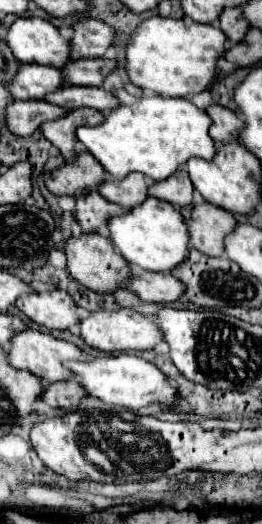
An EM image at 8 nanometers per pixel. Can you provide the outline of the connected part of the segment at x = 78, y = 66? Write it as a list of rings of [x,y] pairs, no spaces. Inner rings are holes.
[[[77,59],[67,63],[63,69],[65,79],[71,85],[85,85],[85,87],[101,87],[105,77],[117,67],[111,59]]]

